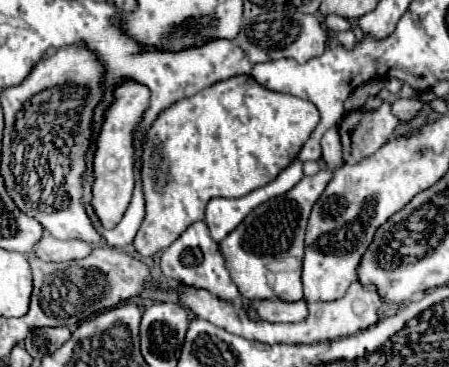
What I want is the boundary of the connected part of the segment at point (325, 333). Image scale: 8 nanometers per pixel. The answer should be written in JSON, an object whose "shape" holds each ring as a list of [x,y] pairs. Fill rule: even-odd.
{"shape":[[[352,282],[344,298],[334,302],[312,302],[308,304],[308,318],[296,324],[276,324],[266,320],[250,318],[242,306],[236,306],[206,288],[192,288],[192,286],[180,286],[178,298],[184,306],[188,306],[198,318],[204,318],[220,328],[226,328],[232,334],[260,340],[266,344],[314,344],[322,340],[338,340],[344,336],[352,336],[360,330],[366,330],[378,322],[378,308],[382,304],[382,298],[374,288],[366,288],[360,282]]]}

